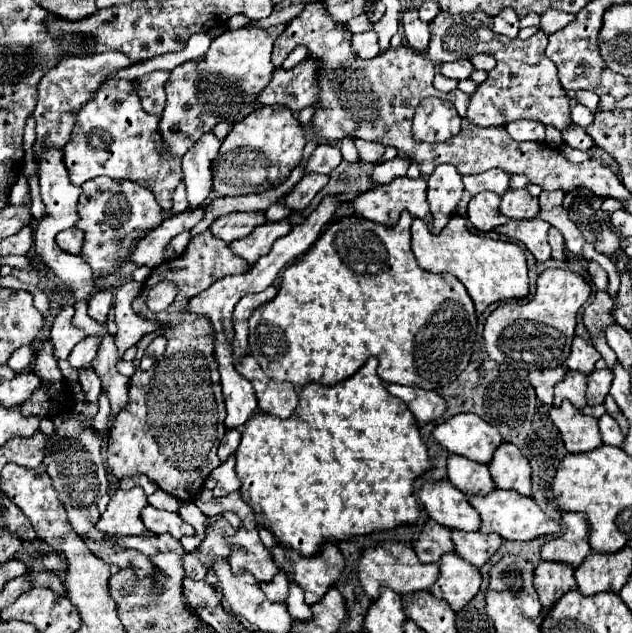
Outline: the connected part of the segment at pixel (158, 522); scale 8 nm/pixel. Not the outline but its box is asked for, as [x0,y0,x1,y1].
[142,505,194,539]

